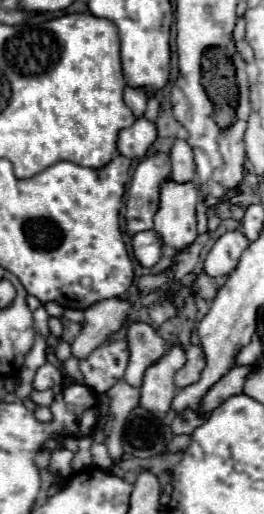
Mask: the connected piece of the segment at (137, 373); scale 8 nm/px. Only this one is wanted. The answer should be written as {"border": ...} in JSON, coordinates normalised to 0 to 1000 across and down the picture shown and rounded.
{"border":[[[553,626],[492,630],[477,665],[492,677],[492,700],[485,700],[470,739],[492,751],[523,755],[523,751],[538,751],[538,735],[545,735],[553,716],[629,685],[629,669],[598,654],[598,646]]]}

